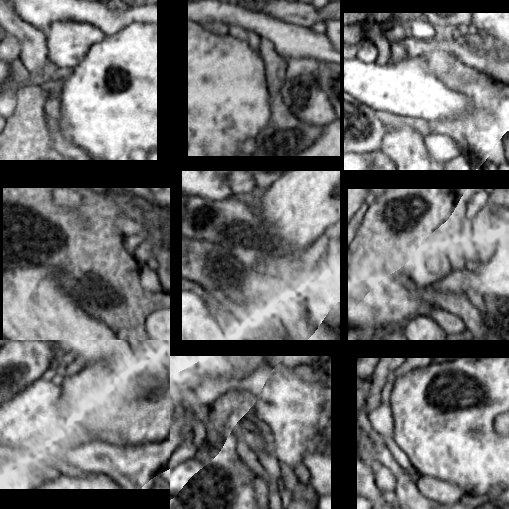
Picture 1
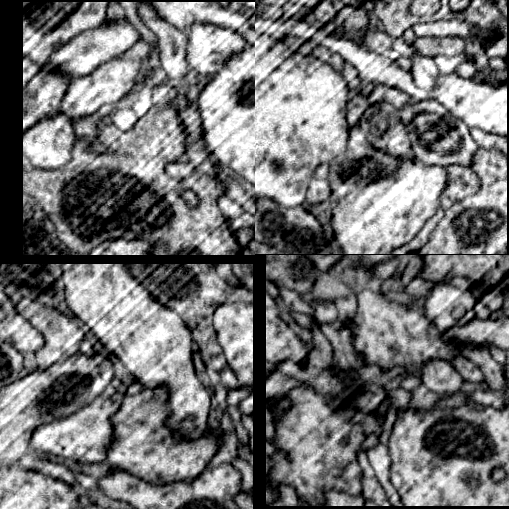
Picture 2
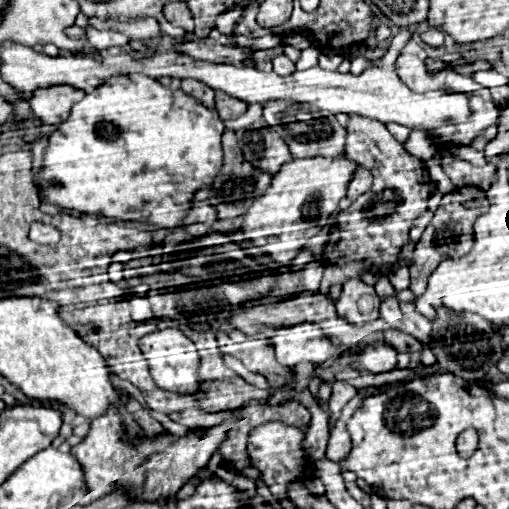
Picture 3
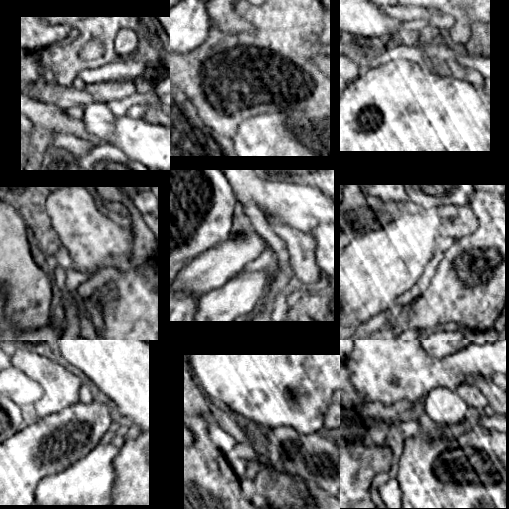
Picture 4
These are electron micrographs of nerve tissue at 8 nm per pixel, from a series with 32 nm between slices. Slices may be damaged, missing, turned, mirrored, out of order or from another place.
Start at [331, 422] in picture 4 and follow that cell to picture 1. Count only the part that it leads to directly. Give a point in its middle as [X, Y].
[243, 181]

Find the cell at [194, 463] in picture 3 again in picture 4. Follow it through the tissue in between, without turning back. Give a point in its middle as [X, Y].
[143, 489]

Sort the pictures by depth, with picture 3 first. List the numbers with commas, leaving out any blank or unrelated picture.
3, 1, 2, 4

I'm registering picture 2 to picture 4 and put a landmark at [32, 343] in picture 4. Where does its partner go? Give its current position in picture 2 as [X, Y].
[40, 292]

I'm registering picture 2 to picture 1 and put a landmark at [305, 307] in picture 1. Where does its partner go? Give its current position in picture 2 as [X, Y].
[355, 333]

